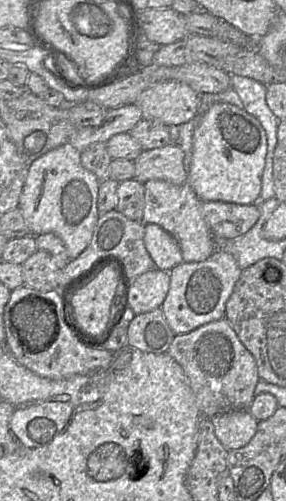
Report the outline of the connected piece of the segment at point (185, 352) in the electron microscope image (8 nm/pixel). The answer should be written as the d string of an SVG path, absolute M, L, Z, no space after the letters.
M225 317L186 334L175 335L166 353L183 369L201 416L214 417L234 410L248 410L260 381L257 365Z

